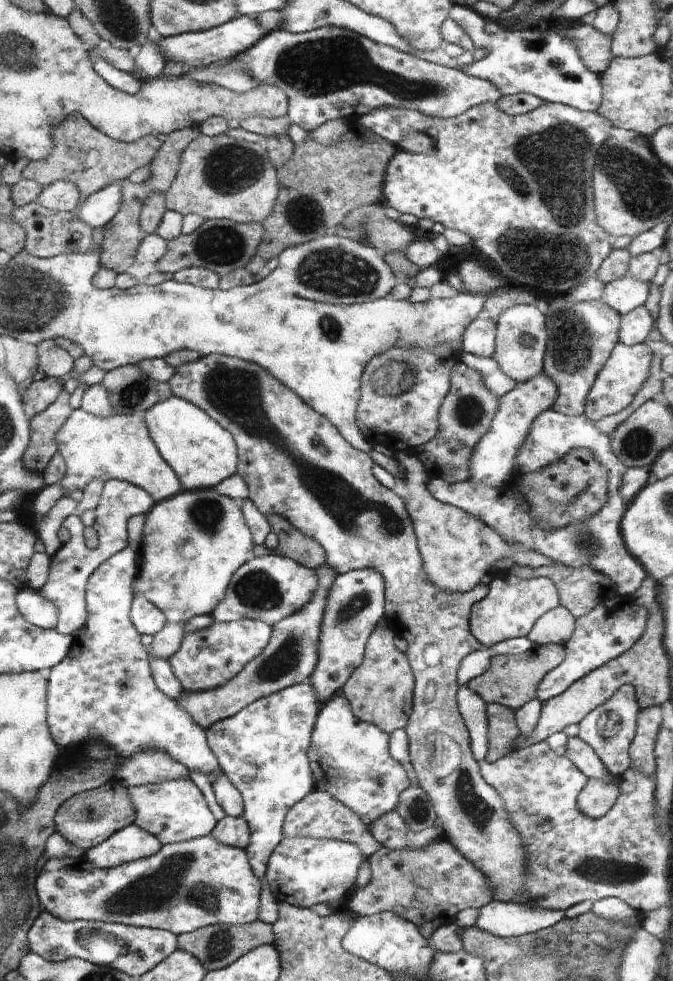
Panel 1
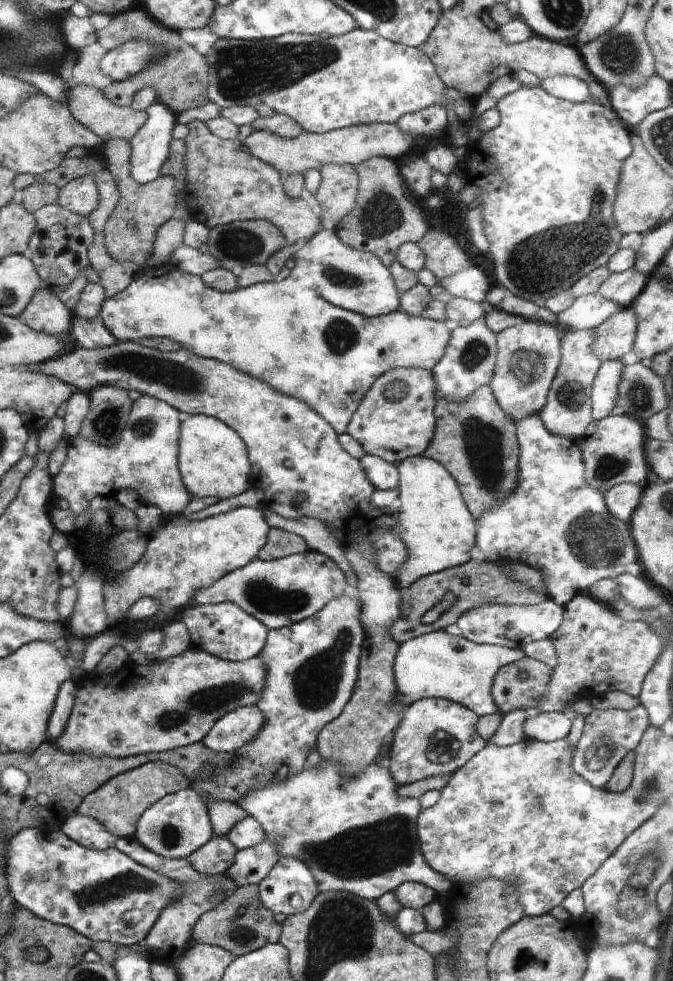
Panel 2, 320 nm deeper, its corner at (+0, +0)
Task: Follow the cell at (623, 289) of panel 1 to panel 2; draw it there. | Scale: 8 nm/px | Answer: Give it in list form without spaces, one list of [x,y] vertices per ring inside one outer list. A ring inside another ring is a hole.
[[[600,294],[583,295],[576,297],[568,310],[557,315],[557,323],[570,330],[594,329],[619,310],[622,306]]]

